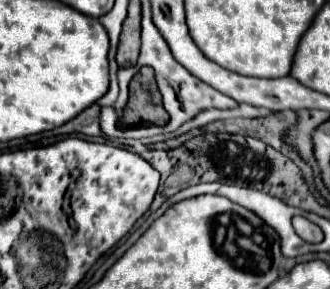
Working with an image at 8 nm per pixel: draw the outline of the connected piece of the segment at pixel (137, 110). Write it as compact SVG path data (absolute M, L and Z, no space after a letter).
M139 68L139 72L133 76L133 90L123 110L123 120L127 124L157 124L157 126L169 122L169 114L161 104L161 94L157 90L151 68Z

